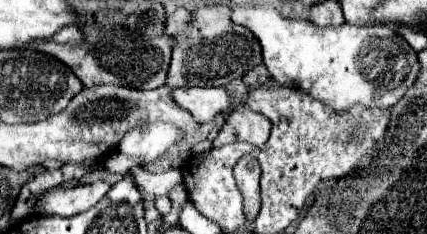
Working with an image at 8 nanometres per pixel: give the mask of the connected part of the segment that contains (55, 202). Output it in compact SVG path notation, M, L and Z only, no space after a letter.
M104 181L92 185L80 185L72 189L50 189L36 205L38 215L58 215L58 217L72 217L78 215L92 205L96 205L106 193L110 185Z

